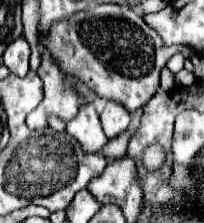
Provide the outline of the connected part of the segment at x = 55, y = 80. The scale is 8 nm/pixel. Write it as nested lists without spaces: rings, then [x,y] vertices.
[[[43,48],[43,60],[37,74],[45,84],[45,100],[37,110],[27,116],[27,126],[33,130],[47,126],[47,114],[55,114],[61,120],[69,120],[77,114],[83,96],[85,100],[97,98],[97,94],[89,90],[77,76],[65,74],[47,48]]]

